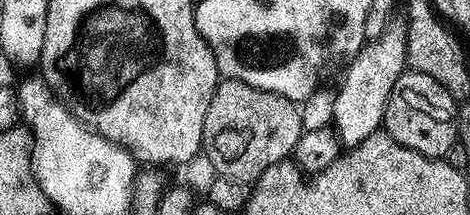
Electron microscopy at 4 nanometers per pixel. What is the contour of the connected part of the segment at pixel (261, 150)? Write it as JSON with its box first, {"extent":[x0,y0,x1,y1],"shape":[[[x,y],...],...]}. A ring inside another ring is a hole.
{"extent":[203,80,304,183],"shape":[[[221,80],[210,99],[204,124],[203,156],[208,156],[212,173],[245,183],[255,183],[274,163],[291,158],[304,132],[297,102],[274,91],[250,87],[245,81]]]}

